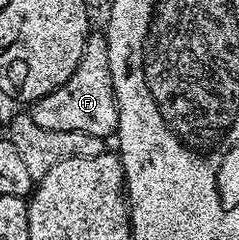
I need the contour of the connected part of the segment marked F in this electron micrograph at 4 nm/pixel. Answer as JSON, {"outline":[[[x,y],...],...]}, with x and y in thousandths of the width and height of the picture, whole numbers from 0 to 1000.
{"outline":[[[385,133],[364,158],[364,192],[289,329],[255,346],[205,396],[188,396],[163,421],[126,442],[121,483],[155,529],[188,529],[188,546],[322,546],[356,563],[393,571],[460,575],[498,529],[498,467],[490,463],[490,413],[481,408],[481,367],[473,363],[473,313],[456,271],[456,196],[448,192],[444,150],[427,133]]]}

